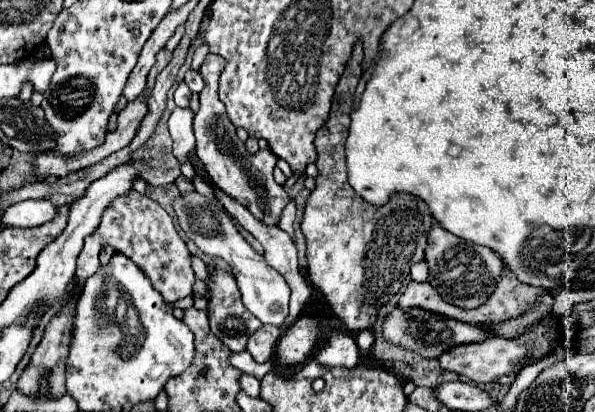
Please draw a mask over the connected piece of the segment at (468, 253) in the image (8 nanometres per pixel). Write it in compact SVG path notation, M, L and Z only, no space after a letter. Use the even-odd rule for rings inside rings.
M440 224L432 226L428 236L426 260L430 264L428 282L440 290L442 298L460 308L476 308L484 304L488 294L492 294L496 286L496 278L502 270L502 258L490 250L488 246L480 246L462 238L456 238L452 232L444 230Z

